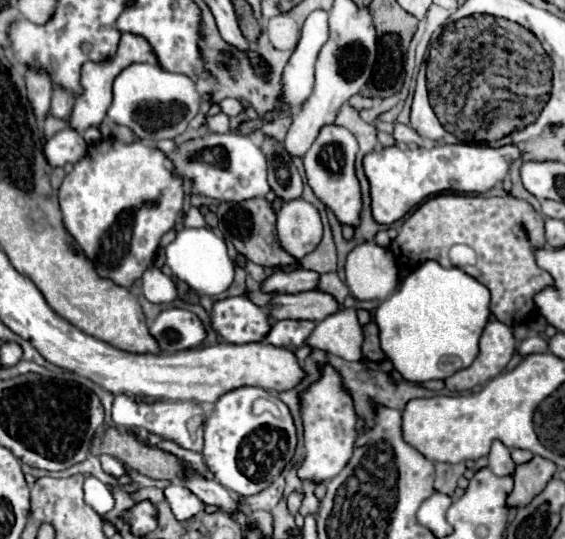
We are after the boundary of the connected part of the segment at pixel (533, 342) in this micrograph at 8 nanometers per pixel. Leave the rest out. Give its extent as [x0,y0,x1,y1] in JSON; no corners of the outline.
[518,336,548,358]

